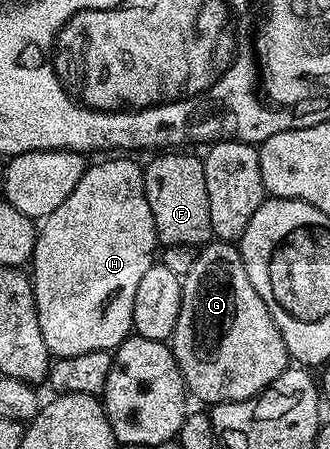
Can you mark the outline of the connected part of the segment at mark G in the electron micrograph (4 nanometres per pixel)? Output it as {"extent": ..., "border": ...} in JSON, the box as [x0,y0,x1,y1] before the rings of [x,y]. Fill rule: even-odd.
{"extent":[169,240,289,404],"border":[[[218,240],[208,242],[196,253],[193,268],[189,268],[182,280],[181,312],[169,345],[175,352],[184,386],[206,404],[244,402],[257,397],[273,384],[273,380],[277,380],[277,376],[281,376],[283,370],[288,369],[289,355],[265,300],[257,296],[257,288],[253,288],[249,281],[249,272],[245,272],[238,245]]]}

